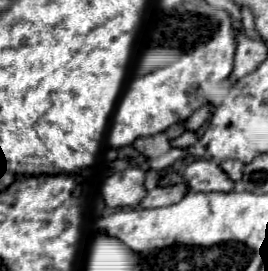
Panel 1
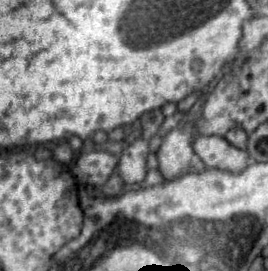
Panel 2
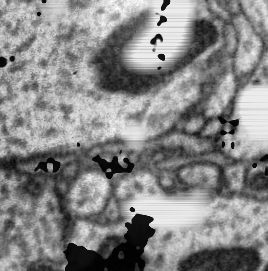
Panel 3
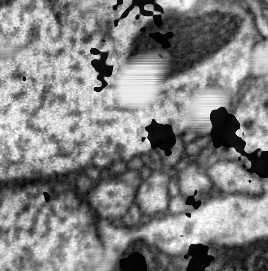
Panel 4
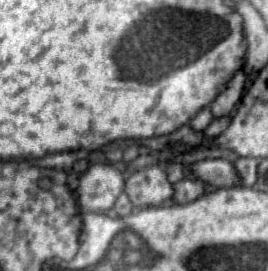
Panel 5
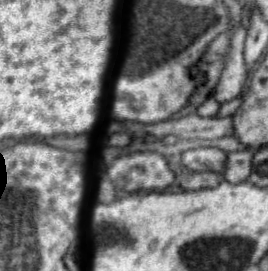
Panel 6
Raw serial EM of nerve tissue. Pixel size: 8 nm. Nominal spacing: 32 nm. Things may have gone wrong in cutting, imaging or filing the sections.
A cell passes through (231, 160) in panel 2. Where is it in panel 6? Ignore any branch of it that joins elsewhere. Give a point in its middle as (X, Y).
(202, 160)

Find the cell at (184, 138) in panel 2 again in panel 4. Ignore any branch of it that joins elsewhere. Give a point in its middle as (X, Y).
(192, 181)

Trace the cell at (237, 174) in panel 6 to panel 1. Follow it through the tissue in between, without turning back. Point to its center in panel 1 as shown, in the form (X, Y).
(233, 169)

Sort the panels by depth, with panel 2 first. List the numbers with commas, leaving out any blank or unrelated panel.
2, 4, 1, 5, 3, 6

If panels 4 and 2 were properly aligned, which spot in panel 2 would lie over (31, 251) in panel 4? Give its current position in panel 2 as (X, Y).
(10, 218)

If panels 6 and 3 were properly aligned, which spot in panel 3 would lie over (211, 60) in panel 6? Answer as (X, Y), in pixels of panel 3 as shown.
(203, 76)

